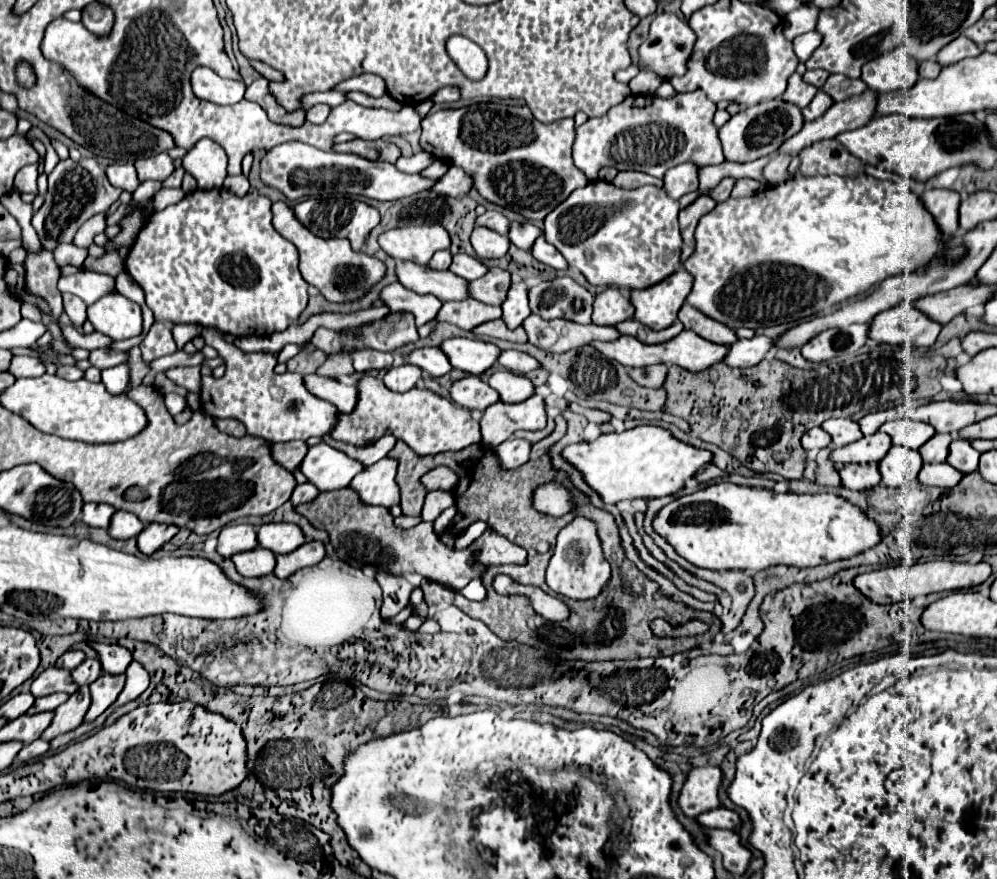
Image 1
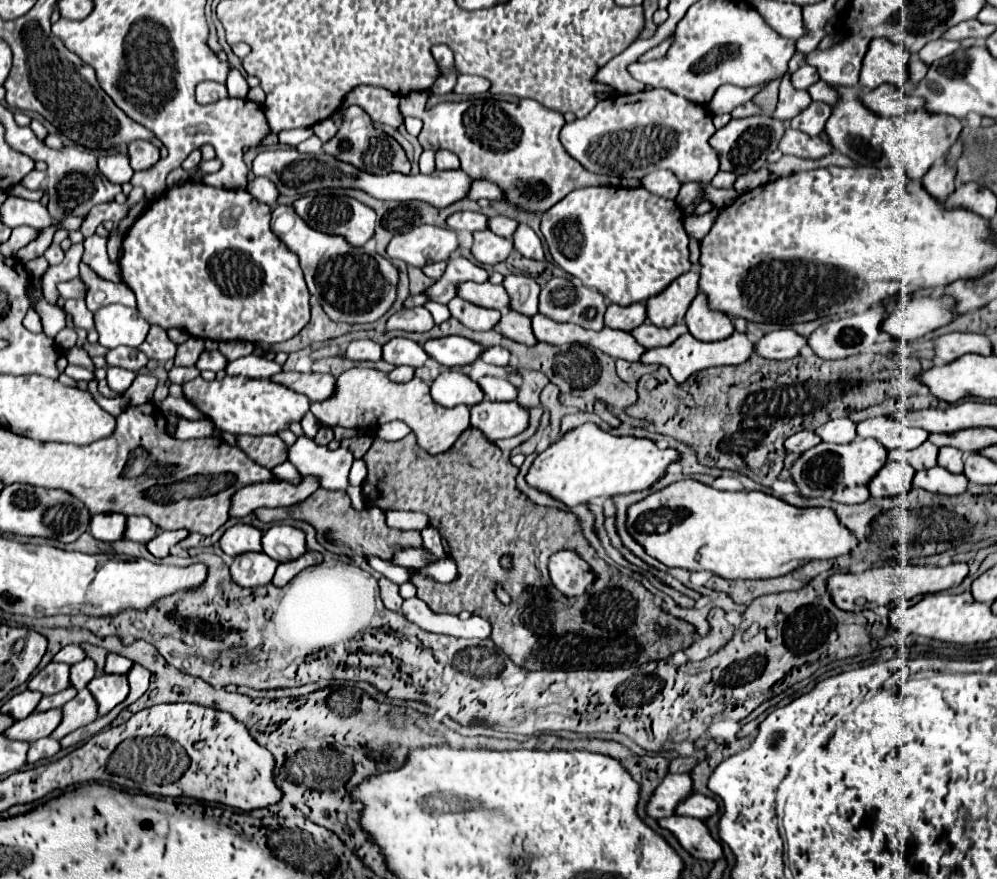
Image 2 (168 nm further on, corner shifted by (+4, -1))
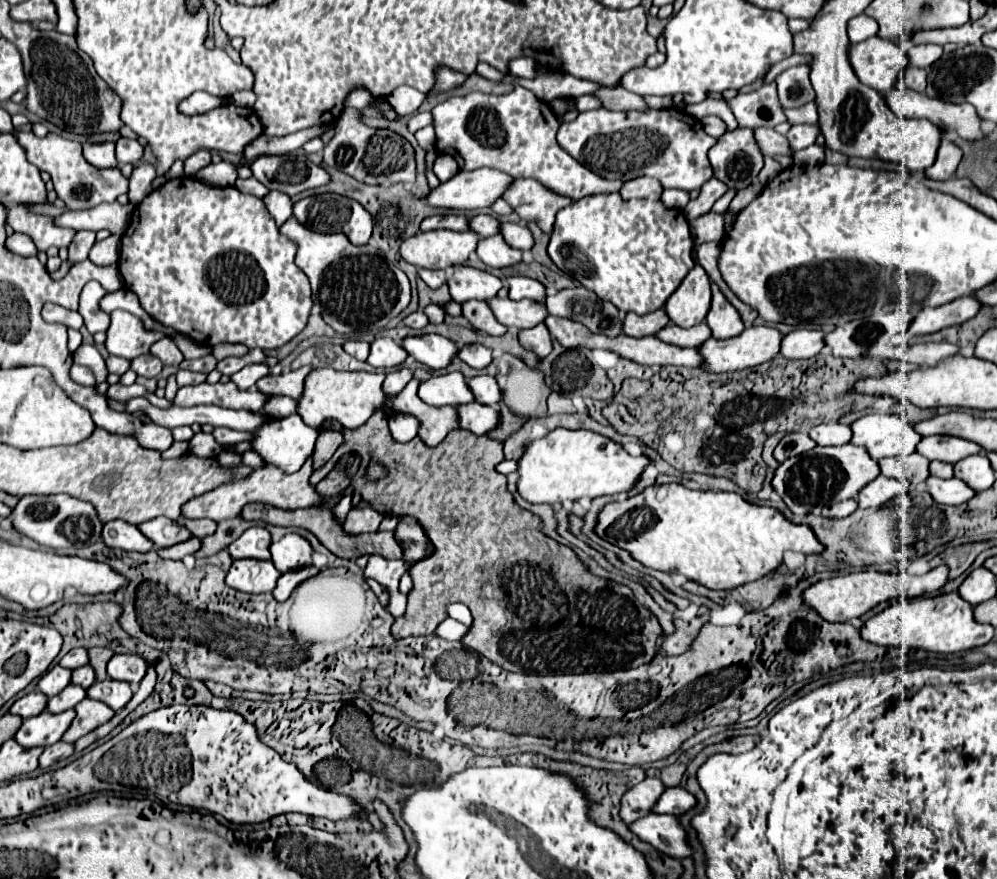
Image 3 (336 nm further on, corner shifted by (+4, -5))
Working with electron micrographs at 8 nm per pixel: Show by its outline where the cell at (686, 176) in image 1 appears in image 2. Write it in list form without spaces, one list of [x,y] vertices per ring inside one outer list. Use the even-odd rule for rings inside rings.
[[[653,171],[653,173],[647,173],[641,179],[641,187],[647,189],[649,193],[653,193],[653,195],[659,195],[659,197],[665,197],[665,199],[675,199],[681,183],[671,173]]]

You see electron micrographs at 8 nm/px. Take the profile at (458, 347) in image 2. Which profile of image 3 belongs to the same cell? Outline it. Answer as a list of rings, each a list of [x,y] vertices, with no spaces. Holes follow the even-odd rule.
[[[421,335],[421,337],[407,337],[403,347],[409,355],[413,355],[419,363],[427,365],[429,369],[445,369],[457,357],[457,345],[441,335]]]

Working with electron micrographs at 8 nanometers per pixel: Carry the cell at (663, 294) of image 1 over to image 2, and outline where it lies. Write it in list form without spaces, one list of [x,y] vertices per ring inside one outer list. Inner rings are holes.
[[[695,271],[683,273],[663,293],[647,301],[649,321],[659,327],[671,327],[675,323],[681,323],[697,293],[699,293],[699,273]]]

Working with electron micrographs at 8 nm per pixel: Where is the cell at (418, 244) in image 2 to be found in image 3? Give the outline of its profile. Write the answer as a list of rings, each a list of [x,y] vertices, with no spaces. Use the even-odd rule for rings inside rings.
[[[419,231],[417,235],[405,239],[399,247],[401,257],[415,265],[415,267],[425,267],[425,269],[447,269],[451,265],[463,265],[469,257],[469,253],[475,251],[477,247],[477,233],[473,231],[465,231],[465,233],[457,233],[457,231]]]

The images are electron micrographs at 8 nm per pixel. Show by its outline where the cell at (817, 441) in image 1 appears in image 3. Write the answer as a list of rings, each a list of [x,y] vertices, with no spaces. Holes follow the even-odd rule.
[[[787,433],[779,441],[779,445],[775,447],[775,453],[773,455],[781,463],[781,461],[785,461],[789,457],[795,457],[795,455],[801,455],[801,453],[813,449],[813,447],[815,447],[815,441],[809,439],[807,433]]]

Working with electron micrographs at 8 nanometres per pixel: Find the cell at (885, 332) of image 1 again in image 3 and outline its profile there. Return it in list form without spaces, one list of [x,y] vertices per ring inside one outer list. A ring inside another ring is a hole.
[[[959,297],[959,299],[939,305],[939,307],[925,307],[911,321],[907,333],[909,335],[929,335],[929,333],[937,333],[945,327],[965,323],[979,311],[979,307],[981,305],[977,303],[975,297]]]

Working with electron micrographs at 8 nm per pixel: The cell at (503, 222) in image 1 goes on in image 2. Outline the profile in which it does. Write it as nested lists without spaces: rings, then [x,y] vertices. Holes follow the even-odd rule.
[[[459,211],[459,213],[453,213],[451,217],[447,217],[445,225],[453,231],[475,233],[475,231],[487,229],[487,215],[475,213],[475,211]]]

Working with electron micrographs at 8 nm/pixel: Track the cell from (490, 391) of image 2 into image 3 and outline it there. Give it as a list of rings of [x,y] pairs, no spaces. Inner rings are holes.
[[[479,375],[473,377],[469,381],[469,387],[475,395],[475,401],[483,403],[483,405],[497,405],[501,401],[501,389],[497,385],[497,381],[489,375]]]

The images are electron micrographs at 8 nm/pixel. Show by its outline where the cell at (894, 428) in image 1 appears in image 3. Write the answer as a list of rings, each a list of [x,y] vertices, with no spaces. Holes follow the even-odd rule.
[[[865,415],[851,429],[851,443],[867,447],[873,459],[909,455],[921,441],[921,435],[899,415]]]

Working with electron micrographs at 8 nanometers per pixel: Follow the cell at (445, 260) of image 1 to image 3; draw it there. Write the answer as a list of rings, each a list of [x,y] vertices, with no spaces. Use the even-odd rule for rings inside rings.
[[[419,269],[419,277],[429,285],[429,287],[441,287],[447,281],[447,271],[429,271],[429,269]]]

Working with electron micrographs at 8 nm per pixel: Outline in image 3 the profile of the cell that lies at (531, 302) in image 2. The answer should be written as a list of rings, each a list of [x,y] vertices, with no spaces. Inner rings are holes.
[[[509,277],[509,299],[533,299],[545,303],[545,287],[529,277]]]

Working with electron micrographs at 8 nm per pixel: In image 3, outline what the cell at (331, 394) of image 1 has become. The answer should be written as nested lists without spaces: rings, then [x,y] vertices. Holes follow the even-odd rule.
[[[307,365],[307,367],[301,367],[297,371],[289,371],[289,373],[283,373],[283,375],[267,375],[263,379],[257,381],[257,389],[267,393],[267,395],[287,395],[287,397],[301,397],[303,393],[303,385],[305,385],[305,377],[307,373],[311,373],[313,367]]]

